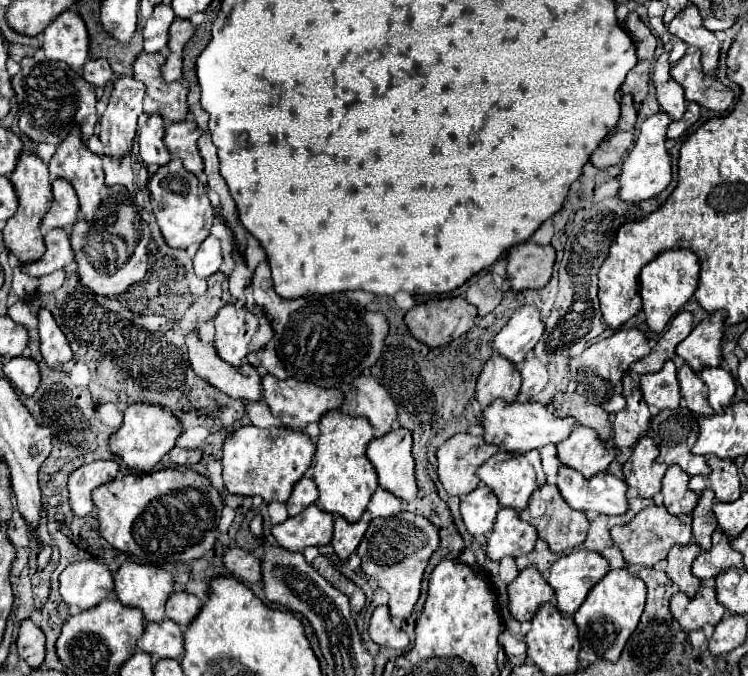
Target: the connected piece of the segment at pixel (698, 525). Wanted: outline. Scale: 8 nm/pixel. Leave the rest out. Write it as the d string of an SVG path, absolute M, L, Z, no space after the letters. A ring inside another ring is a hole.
M703 490L699 504L695 506L691 514L693 516L693 538L695 538L695 544L701 546L703 550L711 548L711 532L717 528L715 514L711 510L713 502L715 502L713 490Z

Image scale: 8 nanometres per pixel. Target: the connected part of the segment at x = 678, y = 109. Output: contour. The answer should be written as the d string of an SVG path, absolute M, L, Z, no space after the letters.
M665 50L653 68L653 82L657 90L657 100L661 108L671 116L671 120L679 120L685 114L685 94L683 88L669 74L669 50Z

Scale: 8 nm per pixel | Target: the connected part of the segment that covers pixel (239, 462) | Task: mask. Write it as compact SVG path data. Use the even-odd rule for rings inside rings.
M239 426L231 436L227 436L223 444L221 464L223 464L225 488L231 494L261 496L265 502L273 500L285 502L289 516L297 516L301 510L305 510L309 504L317 500L317 486L313 478L303 476L313 462L313 454L315 454L315 444L303 432L289 428Z

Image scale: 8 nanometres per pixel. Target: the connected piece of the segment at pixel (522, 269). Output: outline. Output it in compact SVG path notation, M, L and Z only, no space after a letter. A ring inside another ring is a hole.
M523 242L507 254L507 280L517 292L539 290L549 282L553 262L555 250L551 246Z

